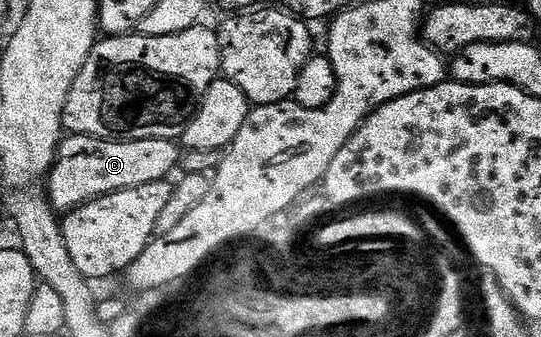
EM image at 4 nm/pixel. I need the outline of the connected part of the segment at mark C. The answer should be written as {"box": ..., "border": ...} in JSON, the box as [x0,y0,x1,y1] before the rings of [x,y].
{"box":[48,134,183,213],"border":[[[67,134],[58,146],[58,158],[48,176],[49,201],[55,212],[69,213],[101,195],[148,185],[161,179],[169,180],[170,174],[179,170],[183,154],[183,148],[173,139],[97,139],[91,135]]]}

